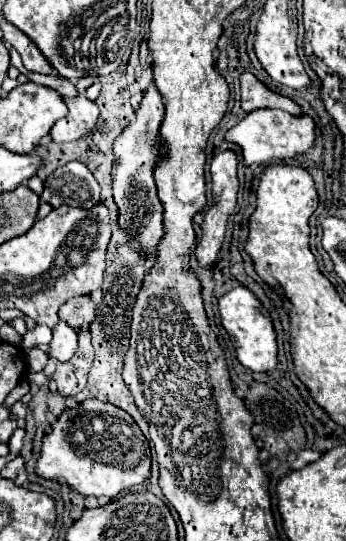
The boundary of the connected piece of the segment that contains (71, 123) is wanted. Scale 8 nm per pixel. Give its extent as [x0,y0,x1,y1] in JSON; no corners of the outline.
[50,93,98,143]

